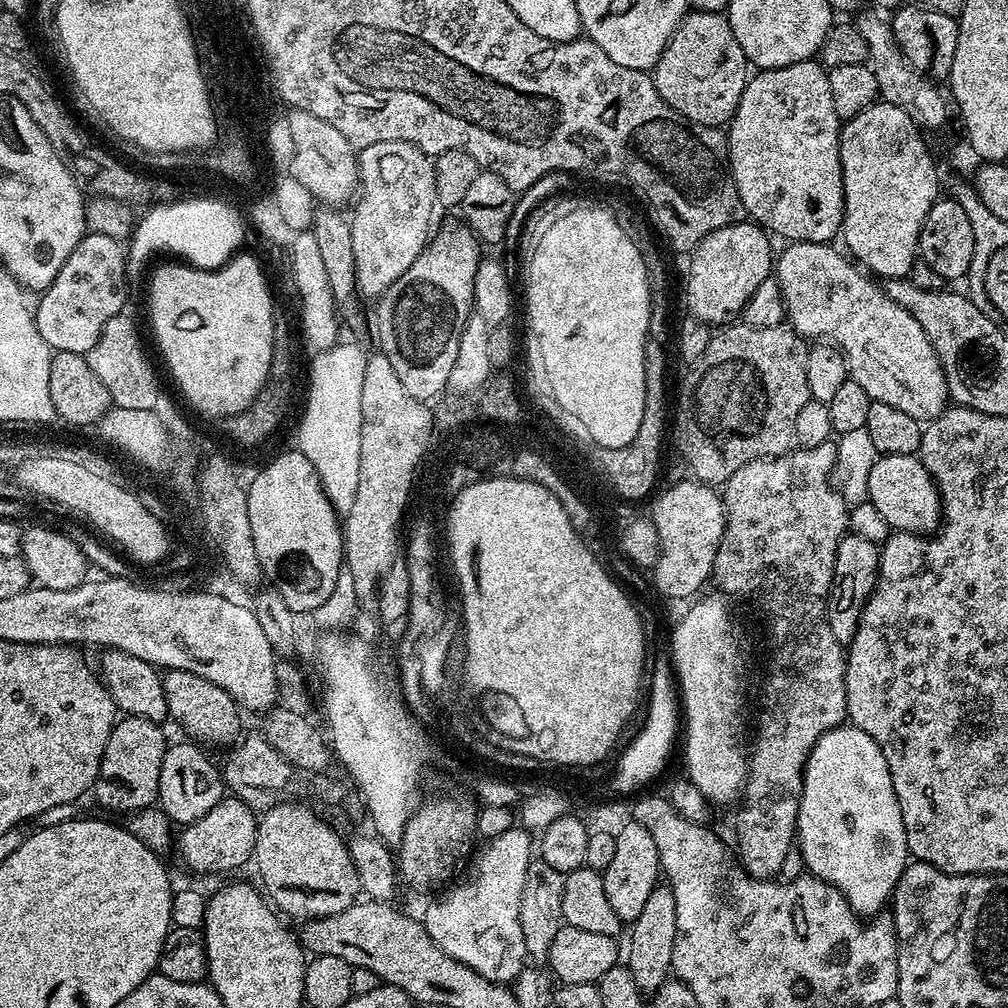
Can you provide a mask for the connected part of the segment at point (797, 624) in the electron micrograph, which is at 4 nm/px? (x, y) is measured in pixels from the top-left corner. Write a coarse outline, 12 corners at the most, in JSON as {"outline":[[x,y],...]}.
{"outline":[[836,444],[722,485],[711,583],[756,604],[764,709],[736,840],[779,877],[804,765],[845,723],[828,625]]}

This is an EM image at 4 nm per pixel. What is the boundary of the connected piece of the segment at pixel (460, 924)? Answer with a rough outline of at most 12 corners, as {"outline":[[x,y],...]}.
{"outline":[[513,826],[422,915],[495,984],[529,959],[518,922],[534,840]]}

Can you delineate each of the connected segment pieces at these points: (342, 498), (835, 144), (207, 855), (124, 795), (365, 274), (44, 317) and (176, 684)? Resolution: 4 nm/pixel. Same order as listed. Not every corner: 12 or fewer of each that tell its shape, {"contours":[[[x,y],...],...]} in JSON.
{"contours":[[[369,353],[313,355],[298,451],[337,513],[358,494]],[[815,59],[757,71],[726,128],[743,211],[841,235],[842,121]],[[225,798],[178,832],[198,872],[240,868],[256,851],[253,805]],[[117,719],[96,800],[131,814],[158,800],[163,727]],[[409,140],[359,149],[356,290],[379,298],[419,258],[436,166]],[[85,234],[34,308],[53,353],[125,311],[125,245]],[[165,671],[169,717],[205,745],[241,739],[242,709],[225,688]]]}

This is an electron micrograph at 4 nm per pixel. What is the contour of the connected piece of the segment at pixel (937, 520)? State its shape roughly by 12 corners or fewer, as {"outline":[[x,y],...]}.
{"outline":[[916,454],[877,455],[868,500],[898,532],[932,534],[940,492]]}

